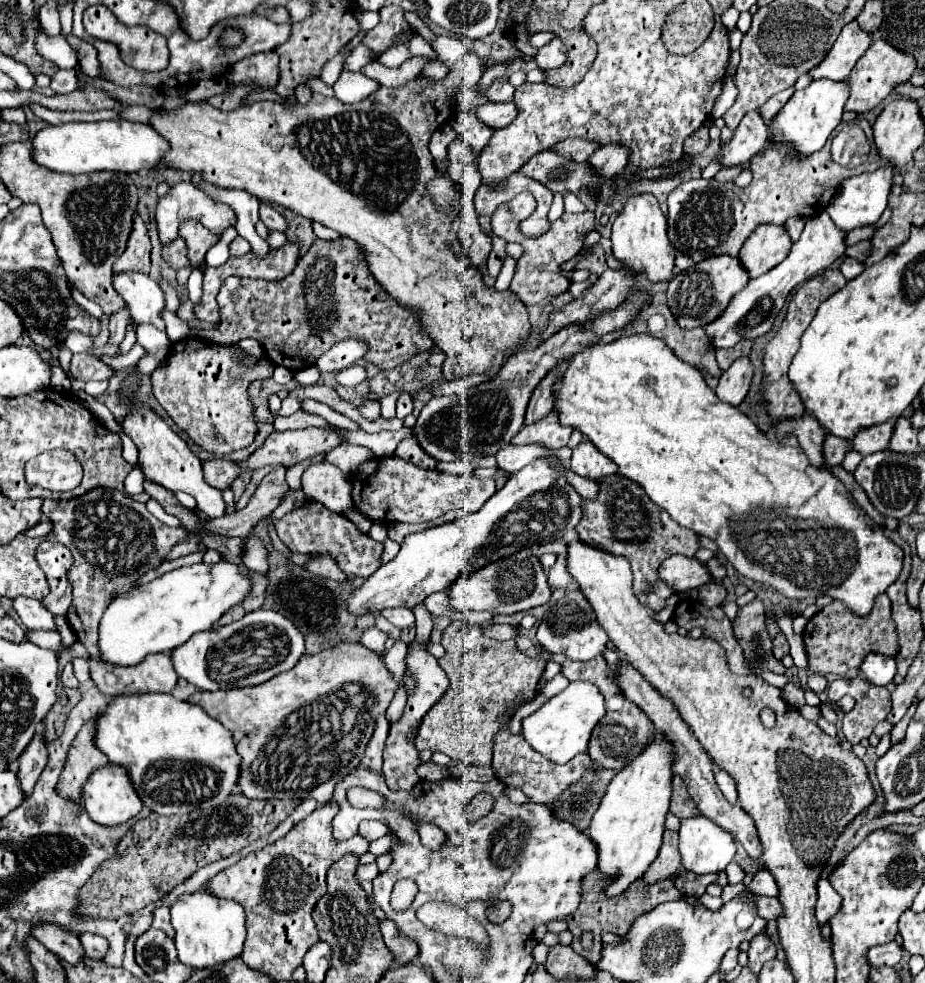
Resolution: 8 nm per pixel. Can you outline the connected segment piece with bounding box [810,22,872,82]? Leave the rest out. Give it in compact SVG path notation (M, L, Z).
M858 22L846 24L838 34L832 50L826 54L826 58L816 68L810 70L810 78L812 80L828 78L834 82L846 80L856 60L868 50L870 42L872 42L872 36L862 32Z

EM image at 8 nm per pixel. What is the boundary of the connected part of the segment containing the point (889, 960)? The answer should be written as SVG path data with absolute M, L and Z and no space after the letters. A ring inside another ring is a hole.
M896 942L890 944L880 944L880 946L872 946L866 952L866 962L870 966L896 966L904 956L904 948L898 946Z

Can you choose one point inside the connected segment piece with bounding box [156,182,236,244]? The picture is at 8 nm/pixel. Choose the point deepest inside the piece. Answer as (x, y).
(184, 201)

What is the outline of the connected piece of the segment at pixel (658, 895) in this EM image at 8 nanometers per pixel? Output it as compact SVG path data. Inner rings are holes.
M590 872L584 882L582 882L582 902L578 906L578 910L574 912L574 916L570 916L566 922L568 922L568 928L572 932L573 939L571 948L578 954L582 954L586 960L590 960L592 964L596 964L596 960L600 958L600 950L602 950L602 942L600 942L600 934L602 932L612 932L612 934L624 934L628 932L628 926L630 922L636 920L636 916L644 914L644 912L650 912L652 908L656 908L660 902L666 902L666 900L680 900L684 898L684 894L680 890L676 890L674 882L672 880L662 880L658 884L644 884L644 880L636 880L634 886L630 886L622 896L618 898L608 898L604 892L602 892L602 876L598 876L598 872ZM584 930L590 930L592 932L592 946L590 948L583 948L580 944L580 934Z

